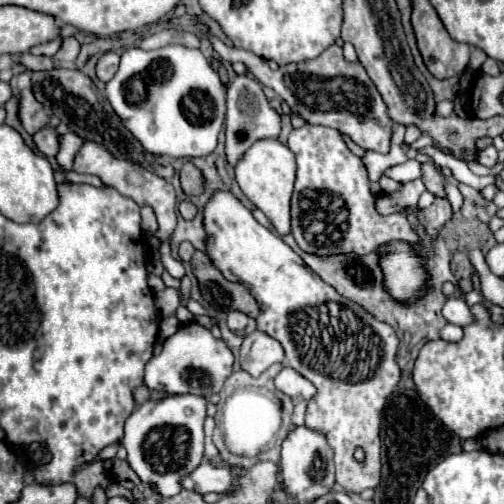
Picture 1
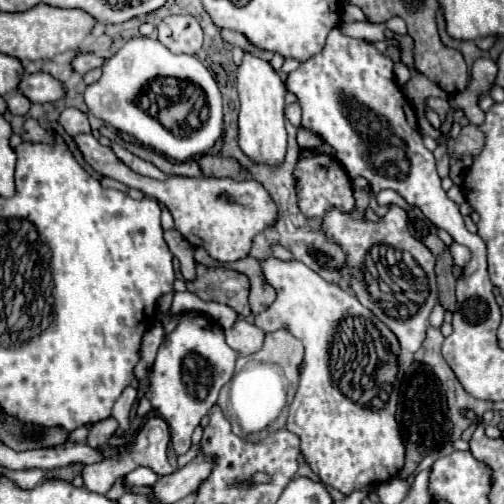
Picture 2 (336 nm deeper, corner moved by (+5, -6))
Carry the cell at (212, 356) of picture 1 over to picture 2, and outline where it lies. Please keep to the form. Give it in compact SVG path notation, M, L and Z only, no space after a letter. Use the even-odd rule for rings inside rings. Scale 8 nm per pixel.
M189 312L181 316L177 328L165 336L157 358L149 370L149 402L167 420L171 442L177 454L185 454L191 446L191 434L201 418L215 406L219 390L229 382L235 370L237 352L227 346L223 330L205 314Z

